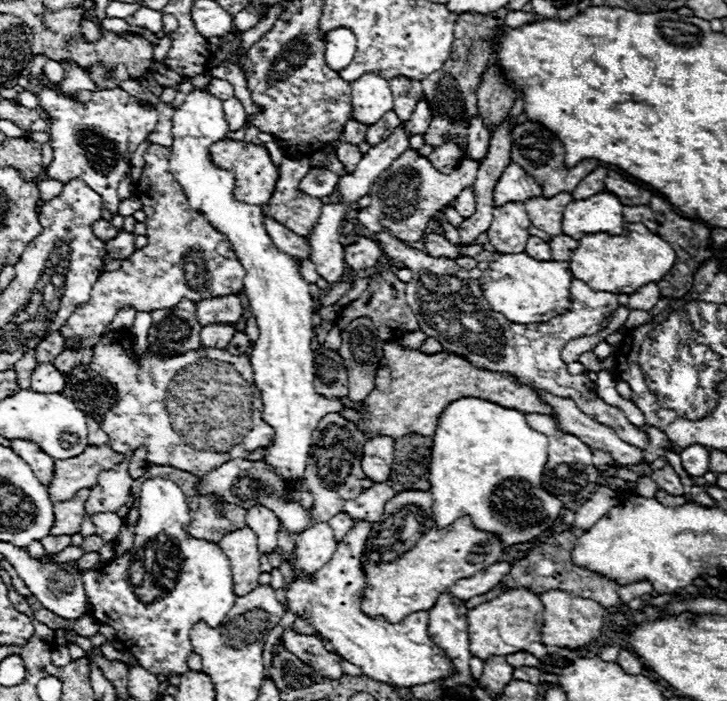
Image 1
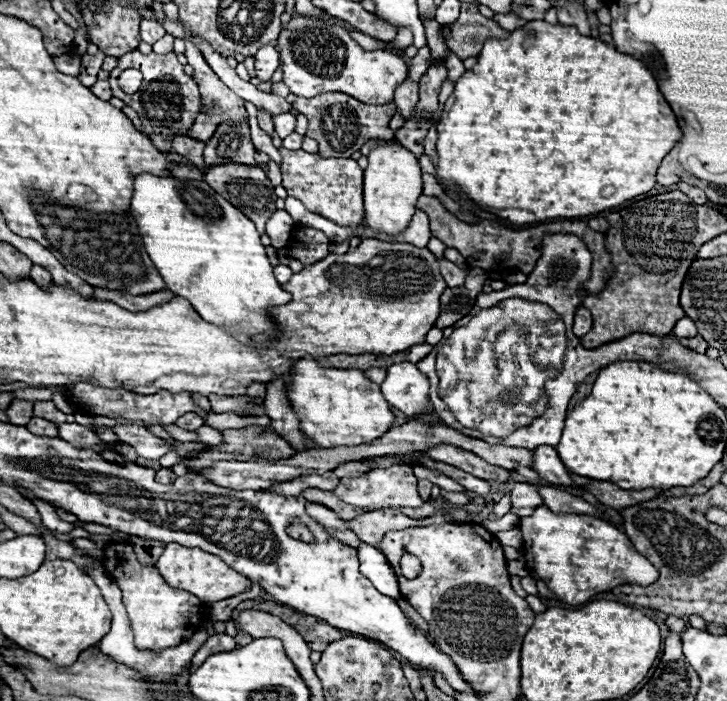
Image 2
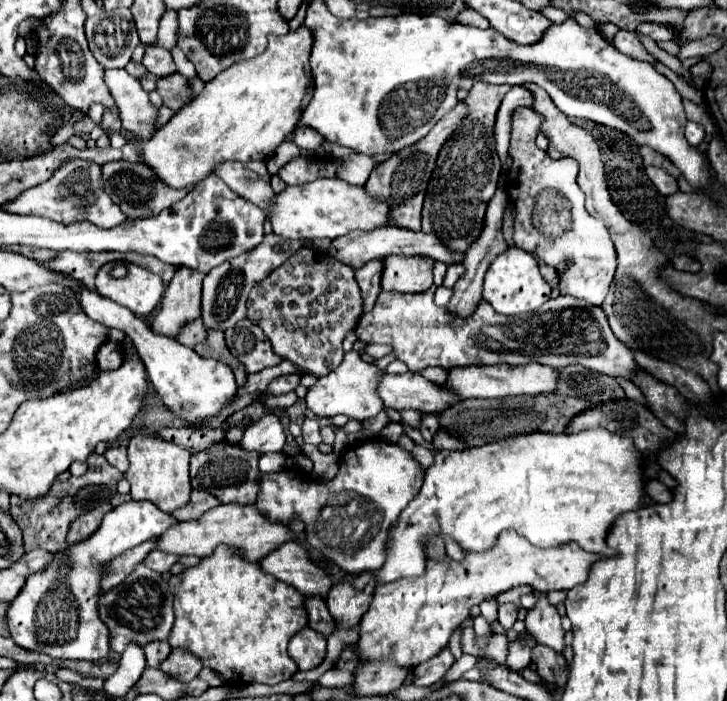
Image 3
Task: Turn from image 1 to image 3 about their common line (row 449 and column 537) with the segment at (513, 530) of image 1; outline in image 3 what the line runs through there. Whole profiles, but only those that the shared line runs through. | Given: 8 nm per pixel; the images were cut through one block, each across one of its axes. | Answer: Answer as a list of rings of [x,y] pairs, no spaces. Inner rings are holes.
[[[584,430],[578,434],[520,434],[500,442],[472,446],[466,450],[436,450],[434,464],[426,470],[424,484],[414,500],[402,510],[386,542],[386,562],[378,570],[346,574],[342,580],[362,590],[370,580],[376,584],[396,582],[406,576],[422,576],[426,572],[428,538],[450,536],[466,552],[486,552],[494,548],[502,530],[514,528],[518,534],[538,548],[552,548],[576,542],[582,550],[614,556],[606,546],[606,532],[616,516],[650,504],[642,488],[640,454],[630,438],[610,434],[608,430]]]

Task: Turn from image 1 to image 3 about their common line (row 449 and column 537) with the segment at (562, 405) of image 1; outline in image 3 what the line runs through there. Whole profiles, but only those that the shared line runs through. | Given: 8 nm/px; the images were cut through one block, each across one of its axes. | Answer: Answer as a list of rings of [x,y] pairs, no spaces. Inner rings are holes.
[[[534,592],[536,604],[526,610],[526,630],[540,642],[550,646],[556,652],[562,652],[564,648],[564,630],[560,626],[560,614],[556,606],[552,606],[546,600],[546,594]]]

